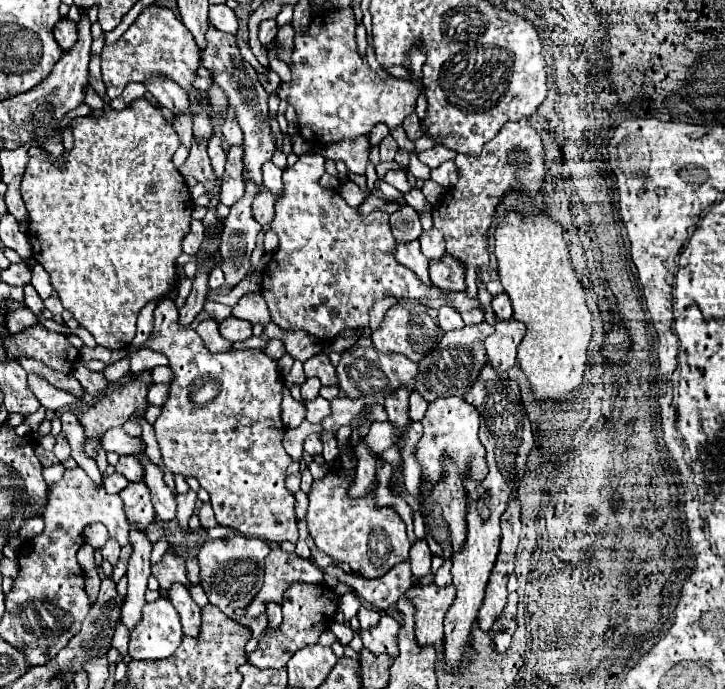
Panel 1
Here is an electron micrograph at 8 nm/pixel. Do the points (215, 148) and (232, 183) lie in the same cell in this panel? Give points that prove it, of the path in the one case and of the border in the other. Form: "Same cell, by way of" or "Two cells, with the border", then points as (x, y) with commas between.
Two cells, with the border (219, 184), (220, 182), (222, 182), (225, 174), (227, 147)

